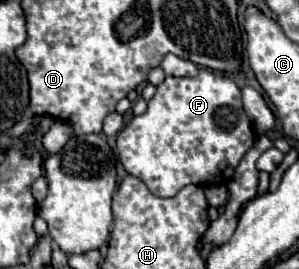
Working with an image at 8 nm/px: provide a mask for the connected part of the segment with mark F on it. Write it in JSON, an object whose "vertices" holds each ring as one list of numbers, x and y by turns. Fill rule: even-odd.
{"vertices":[[201,68,195,78,167,76,155,96,149,100,145,114,135,116,117,136,117,152,127,174,145,182,145,186,161,198,175,196,187,184,229,184,243,154,253,146,255,134,241,104,239,86,223,72]]}

